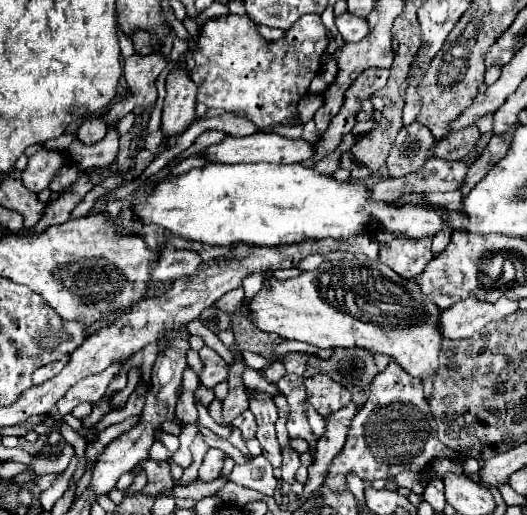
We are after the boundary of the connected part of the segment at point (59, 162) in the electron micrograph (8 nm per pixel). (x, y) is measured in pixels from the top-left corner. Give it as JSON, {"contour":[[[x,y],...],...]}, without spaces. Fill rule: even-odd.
{"contour":[[[38,150],[28,158],[28,166],[22,172],[22,184],[34,194],[48,188],[54,174],[66,164],[70,158],[58,150]]]}

